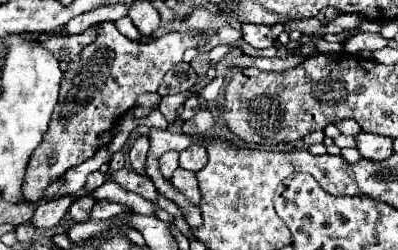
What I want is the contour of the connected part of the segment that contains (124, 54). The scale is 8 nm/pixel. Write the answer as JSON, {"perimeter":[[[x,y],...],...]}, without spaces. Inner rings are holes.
{"perimeter":[[[111,21],[97,25],[97,37],[93,43],[69,61],[63,73],[59,101],[55,113],[43,139],[43,145],[35,149],[27,173],[23,179],[23,203],[35,203],[43,199],[45,187],[63,177],[71,167],[93,157],[101,143],[107,143],[107,135],[113,125],[135,105],[137,95],[157,91],[163,75],[183,61],[183,53],[189,47],[203,45],[205,33],[165,33],[157,39],[131,41],[121,35]]]}

